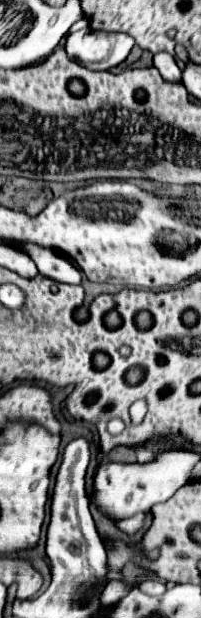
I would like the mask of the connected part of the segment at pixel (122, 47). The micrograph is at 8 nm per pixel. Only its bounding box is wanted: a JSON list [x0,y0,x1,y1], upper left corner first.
[65,27,133,71]

